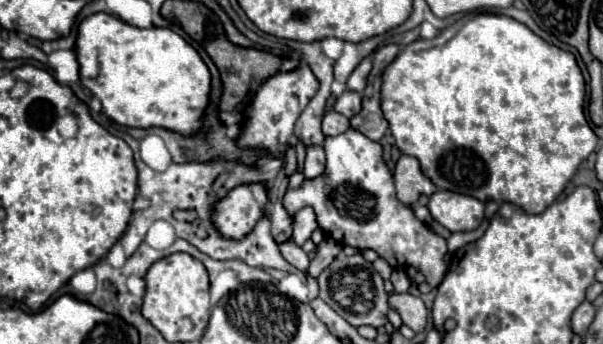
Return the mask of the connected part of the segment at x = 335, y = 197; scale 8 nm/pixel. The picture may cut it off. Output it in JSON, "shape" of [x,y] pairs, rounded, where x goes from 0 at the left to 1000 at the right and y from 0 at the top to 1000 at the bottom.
{"shape":[[[579,372],[562,395],[542,395],[536,424],[542,442],[539,500],[526,517],[502,523],[496,547],[479,547],[473,558],[466,587],[476,622],[489,628],[499,605],[516,599],[522,610],[526,651],[542,692],[595,727],[619,721],[645,762],[648,779],[658,785],[685,773],[701,791],[715,837],[728,831],[745,779],[738,756],[741,703],[715,674],[698,640],[692,640],[678,599],[658,581],[652,512],[632,459],[632,419]]]}

